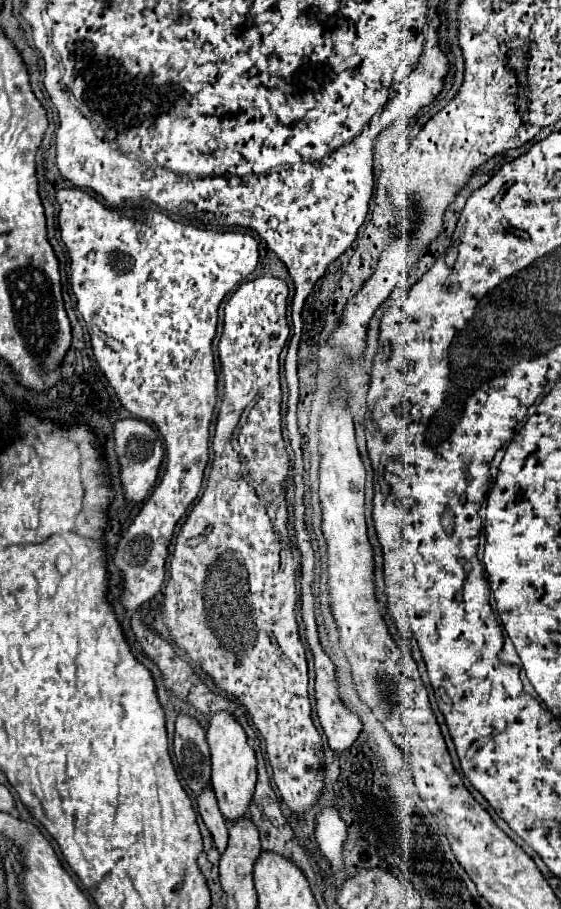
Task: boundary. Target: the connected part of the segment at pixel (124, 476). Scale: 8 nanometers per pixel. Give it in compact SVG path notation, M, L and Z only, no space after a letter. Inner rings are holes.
M125 418L113 422L113 440L115 440L115 456L119 460L119 476L123 486L125 502L141 502L153 488L157 480L157 472L163 460L163 442L147 422Z

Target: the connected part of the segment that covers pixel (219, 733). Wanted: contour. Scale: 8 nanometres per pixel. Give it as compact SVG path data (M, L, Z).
M217 712L209 720L209 730L207 730L207 742L211 748L211 782L213 790L219 802L219 808L225 816L227 822L235 822L249 812L249 802L255 792L255 782L257 782L257 760L253 748L247 744L247 736L243 728L237 724L237 720L227 714L227 712Z

